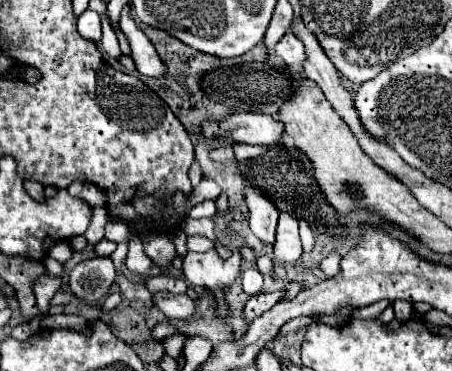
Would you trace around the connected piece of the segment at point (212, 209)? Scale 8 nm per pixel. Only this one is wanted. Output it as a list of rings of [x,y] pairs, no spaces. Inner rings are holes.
[[[203,201],[203,203],[195,205],[195,207],[189,211],[189,217],[193,217],[193,219],[201,219],[201,217],[215,217],[215,213],[217,213],[215,201]]]

